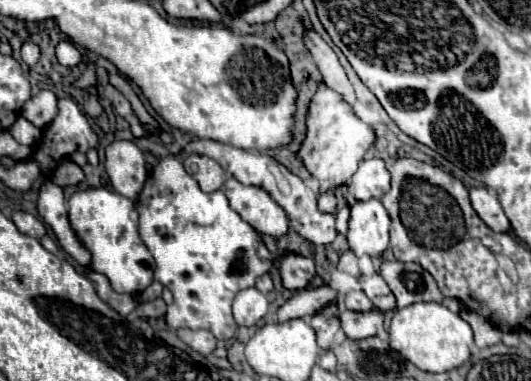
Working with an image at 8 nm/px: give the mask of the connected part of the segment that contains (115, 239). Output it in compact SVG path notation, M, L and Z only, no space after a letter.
M104 187L82 189L72 193L72 197L68 199L68 219L72 231L92 255L90 269L106 275L116 293L138 295L152 283L154 259L148 247L140 241L138 211L134 207L134 201Z

